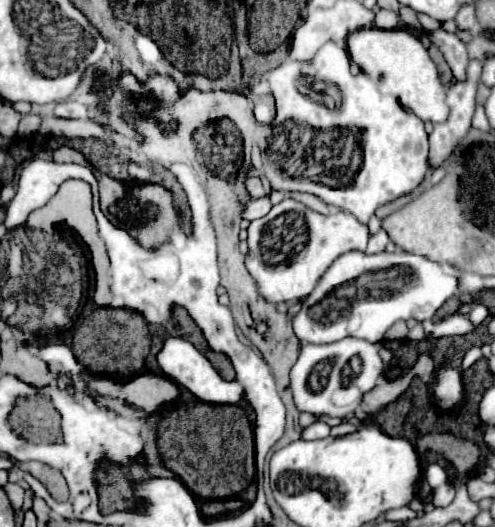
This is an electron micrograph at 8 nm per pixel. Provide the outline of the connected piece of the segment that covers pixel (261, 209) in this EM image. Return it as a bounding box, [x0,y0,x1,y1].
[242,196,272,220]

